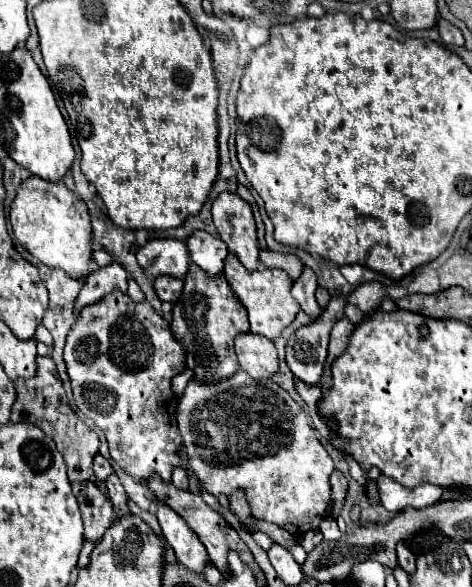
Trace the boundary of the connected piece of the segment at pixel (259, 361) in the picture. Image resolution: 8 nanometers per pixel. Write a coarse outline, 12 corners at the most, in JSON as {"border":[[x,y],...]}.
{"border":[[267,337],[235,339],[241,369],[255,379],[279,371],[277,349]]}

